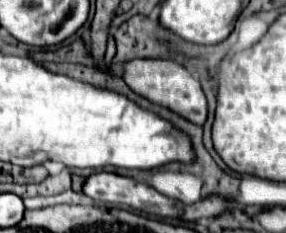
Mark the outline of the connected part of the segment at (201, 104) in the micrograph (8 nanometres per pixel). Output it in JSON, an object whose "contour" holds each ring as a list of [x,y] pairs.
{"contour":[[[135,58],[123,64],[123,80],[125,84],[139,96],[147,98],[153,104],[165,106],[171,112],[183,116],[185,120],[203,126],[207,120],[207,98],[201,90],[201,84],[177,62],[165,58]]]}

